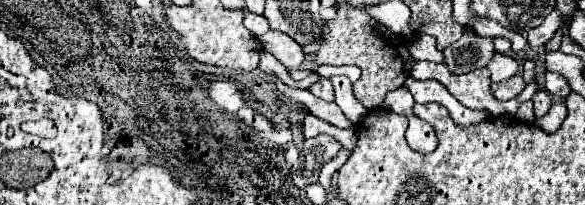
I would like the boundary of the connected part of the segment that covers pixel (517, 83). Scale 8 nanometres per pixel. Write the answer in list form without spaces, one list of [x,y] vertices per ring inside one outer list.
[[[513,76],[505,82],[497,82],[497,84],[491,84],[491,90],[493,90],[493,96],[497,100],[511,100],[515,96],[519,96],[525,88],[525,80],[521,76]]]

